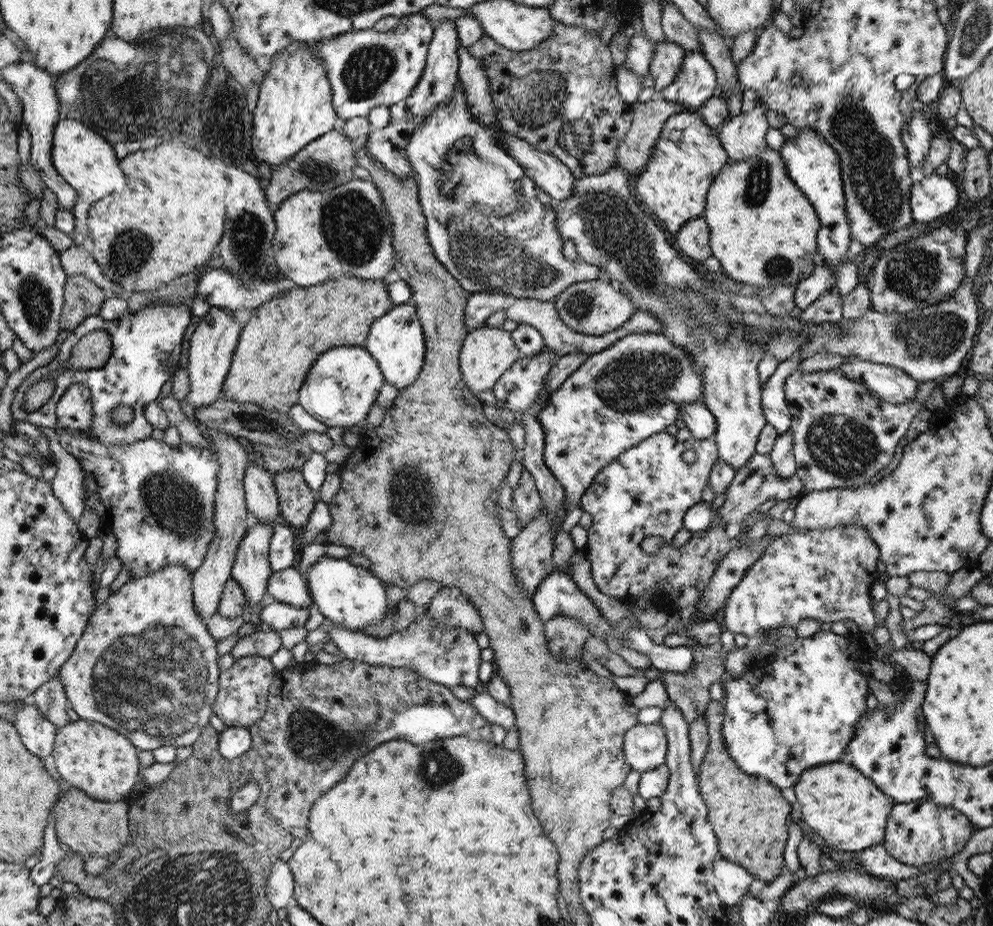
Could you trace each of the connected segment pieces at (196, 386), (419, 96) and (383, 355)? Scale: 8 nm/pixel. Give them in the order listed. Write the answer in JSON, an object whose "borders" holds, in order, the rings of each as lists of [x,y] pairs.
{"borders":[[[[210,307],[200,319],[197,319],[192,335],[188,341],[188,368],[191,389],[189,396],[185,398],[196,409],[211,405],[220,400],[222,385],[229,373],[230,365],[233,362],[233,354],[240,344],[243,324],[235,313],[226,308]]],[[[455,19],[441,21],[438,27],[434,29],[433,40],[429,44],[428,64],[425,66],[424,76],[418,81],[412,96],[404,101],[397,102],[390,107],[391,119],[388,126],[380,130],[370,131],[363,144],[365,151],[384,168],[393,172],[399,178],[416,177],[414,166],[407,155],[407,146],[411,136],[419,126],[423,125],[425,118],[435,110],[449,102],[455,96],[455,90],[458,89],[460,81],[460,58],[458,56],[459,40],[456,30]]],[[[412,302],[394,305],[388,313],[373,322],[369,331],[369,337],[363,346],[377,359],[385,372],[386,382],[393,384],[398,390],[412,385],[425,365],[426,353],[425,332],[417,314],[417,307]]]]}

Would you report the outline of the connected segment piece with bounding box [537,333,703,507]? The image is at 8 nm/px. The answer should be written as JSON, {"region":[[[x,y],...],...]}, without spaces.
{"region":[[[661,333],[624,336],[612,347],[590,354],[587,361],[570,374],[558,390],[553,390],[537,409],[537,419],[545,436],[544,462],[565,490],[566,498],[580,507],[583,493],[593,485],[597,474],[605,466],[653,434],[665,431],[677,418],[681,418],[682,405],[695,402],[703,404],[703,384],[701,370],[693,366],[691,354],[676,347],[672,339]]]}

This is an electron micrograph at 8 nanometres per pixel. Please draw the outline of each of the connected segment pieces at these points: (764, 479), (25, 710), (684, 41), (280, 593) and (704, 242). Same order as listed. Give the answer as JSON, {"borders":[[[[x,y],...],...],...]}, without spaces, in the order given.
{"borders":[[[[757,452],[750,457],[748,464],[737,470],[735,475],[734,482],[728,486],[726,492],[727,500],[718,509],[719,517],[725,522],[725,528],[728,524],[741,524],[751,512],[756,511],[759,505],[770,498],[777,501],[789,499],[795,503],[809,492],[798,476],[794,475],[792,478],[782,478],[780,480],[769,455],[758,454]]],[[[28,700],[14,716],[13,726],[20,732],[22,743],[40,759],[52,755],[57,728],[46,719],[33,701]]],[[[662,3],[661,24],[664,36],[680,45],[686,51],[700,51],[697,28],[674,4]]],[[[294,567],[274,571],[269,578],[269,593],[274,601],[289,603],[290,606],[298,608],[310,608],[310,612],[316,606],[306,579]]],[[[703,217],[686,222],[674,238],[682,251],[694,260],[704,262],[711,256],[709,228]]]]}

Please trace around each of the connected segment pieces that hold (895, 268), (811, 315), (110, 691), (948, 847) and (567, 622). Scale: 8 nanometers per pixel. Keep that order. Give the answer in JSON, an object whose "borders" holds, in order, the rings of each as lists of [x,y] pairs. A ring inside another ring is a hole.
{"borders":[[[[946,224],[932,230],[930,234],[912,238],[908,242],[894,246],[892,250],[882,252],[874,268],[866,276],[865,285],[870,289],[869,308],[873,308],[876,312],[913,312],[916,308],[924,308],[948,300],[964,281],[966,244],[964,228],[960,224]]],[[[836,289],[828,291],[826,295],[817,298],[809,308],[803,310],[797,319],[808,324],[839,322],[843,320],[843,300]]],[[[165,566],[157,572],[149,574],[144,578],[130,578],[116,592],[112,592],[108,599],[102,603],[94,614],[90,615],[89,624],[82,633],[81,640],[77,642],[69,660],[61,666],[60,680],[64,686],[68,706],[74,709],[81,720],[93,721],[108,726],[111,730],[118,731],[129,740],[138,750],[154,751],[160,746],[184,747],[192,746],[198,736],[212,717],[212,702],[218,694],[218,674],[220,668],[216,664],[216,640],[212,638],[200,614],[197,613],[196,600],[193,598],[193,575],[185,569],[185,566]]],[[[914,801],[895,804],[885,828],[882,844],[898,862],[908,866],[937,864],[960,852],[969,841],[974,826],[956,807],[933,802]]],[[[559,614],[547,622],[545,634],[551,653],[559,657],[581,657],[583,645],[590,638],[587,626],[571,616]]]]}

